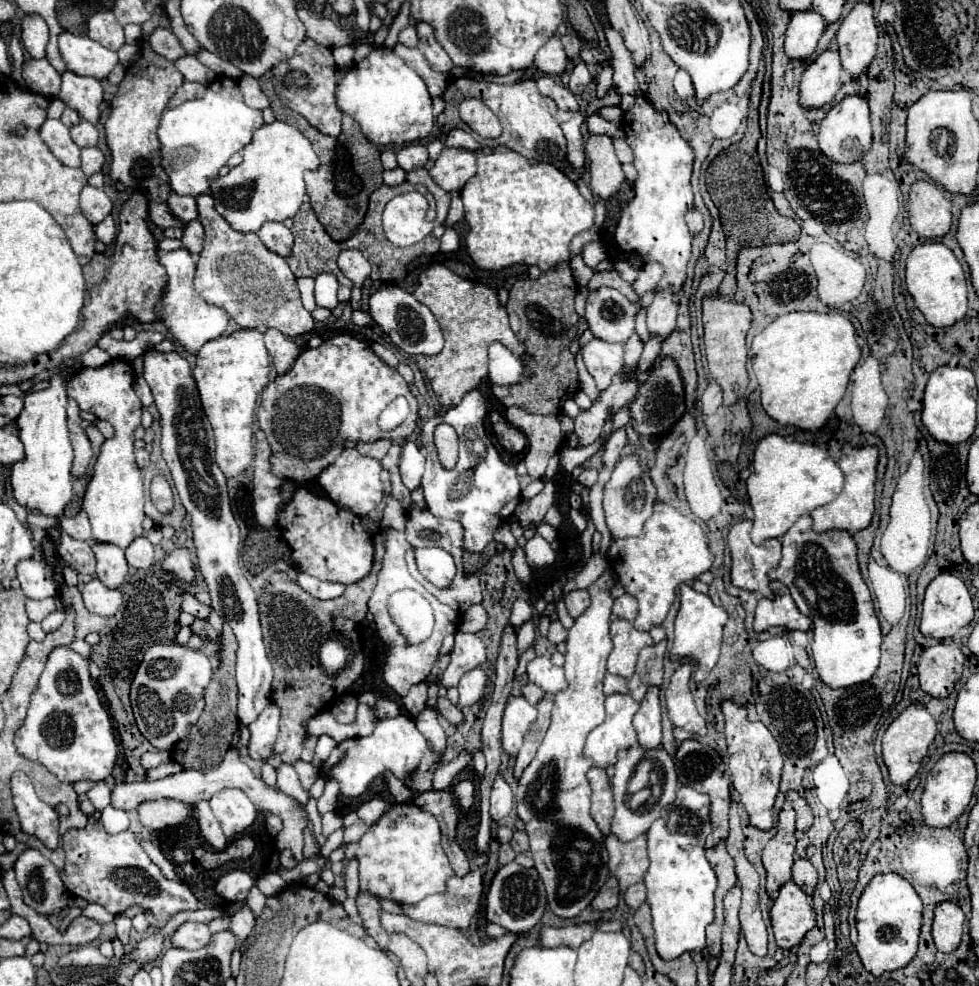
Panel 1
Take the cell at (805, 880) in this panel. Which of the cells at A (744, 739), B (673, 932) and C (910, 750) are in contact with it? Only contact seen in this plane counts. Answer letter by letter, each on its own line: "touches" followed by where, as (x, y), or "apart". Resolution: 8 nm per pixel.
A: apart
B: apart
C: apart

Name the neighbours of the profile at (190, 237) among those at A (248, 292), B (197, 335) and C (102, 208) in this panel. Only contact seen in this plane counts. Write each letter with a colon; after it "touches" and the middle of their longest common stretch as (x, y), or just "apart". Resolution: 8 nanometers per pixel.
A: touches (204, 234)
B: touches (190, 252)
C: apart

